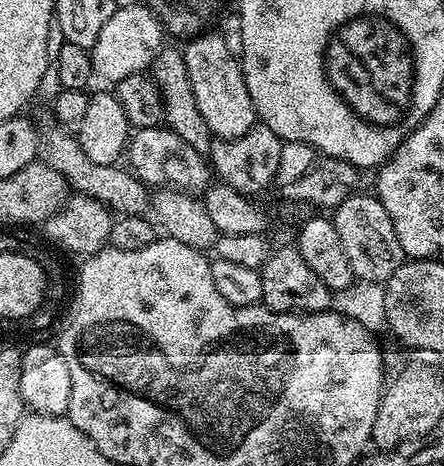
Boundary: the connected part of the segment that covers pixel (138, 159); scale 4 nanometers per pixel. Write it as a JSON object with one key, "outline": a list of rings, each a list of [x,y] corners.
{"outline":[[[161,125],[144,126],[133,131],[128,143],[128,162],[129,158],[128,166],[134,177],[150,188],[173,188],[198,196],[212,182],[212,170],[203,151],[192,148],[192,144],[180,140],[180,136]]]}

